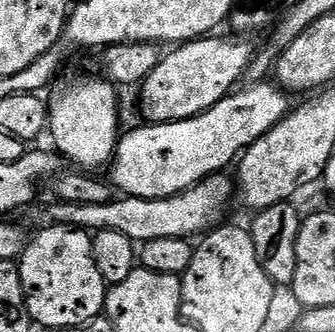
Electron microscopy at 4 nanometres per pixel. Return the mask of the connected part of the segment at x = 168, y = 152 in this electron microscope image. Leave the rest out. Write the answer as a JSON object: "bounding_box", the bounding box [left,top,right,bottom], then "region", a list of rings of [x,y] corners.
{"bounding_box":[108,82,292,200],"region":[[[254,82],[249,86],[251,88],[243,87],[241,90],[231,92],[219,104],[198,116],[168,124],[147,123],[144,128],[132,129],[127,136],[125,133],[118,141],[114,159],[108,168],[113,187],[127,197],[148,200],[167,199],[169,196],[187,192],[189,188],[194,188],[209,176],[219,175],[230,163],[231,167],[247,148],[253,146],[260,137],[265,136],[271,128],[278,125],[292,108],[291,97],[277,83]]]}

